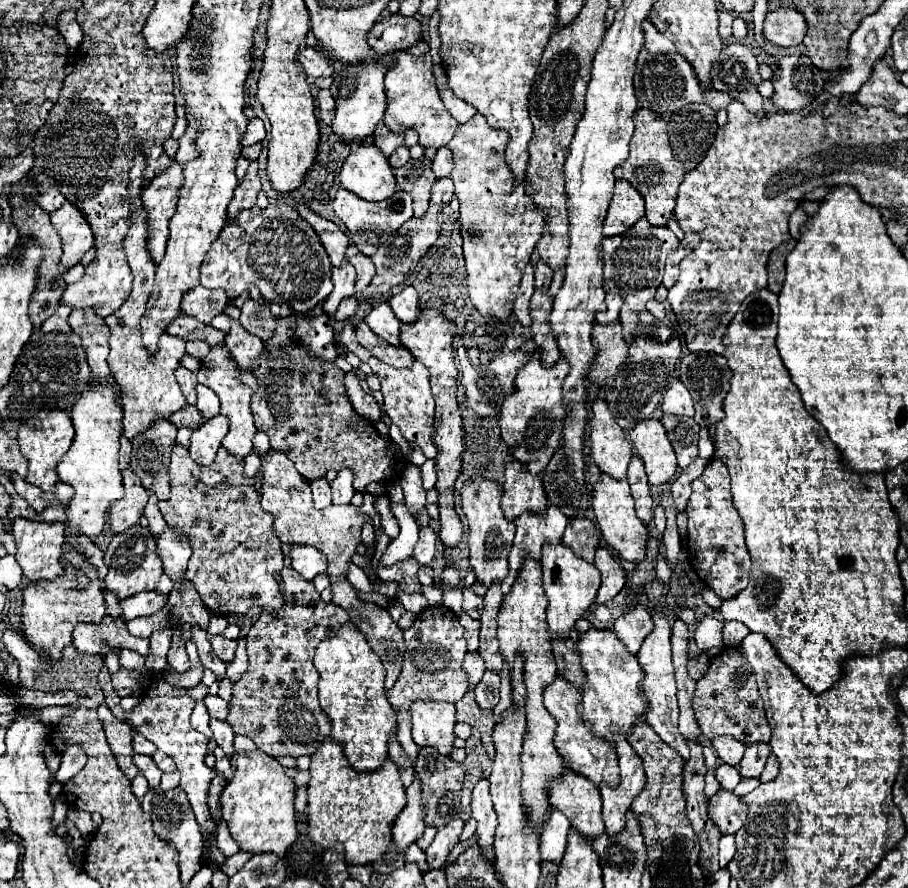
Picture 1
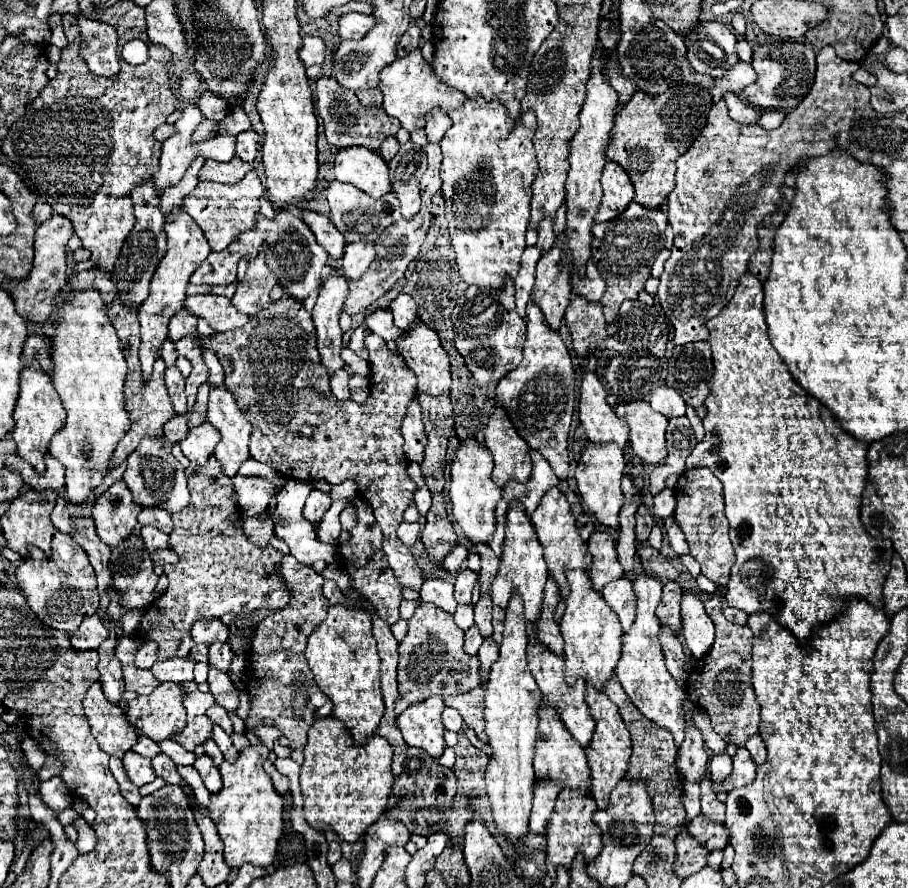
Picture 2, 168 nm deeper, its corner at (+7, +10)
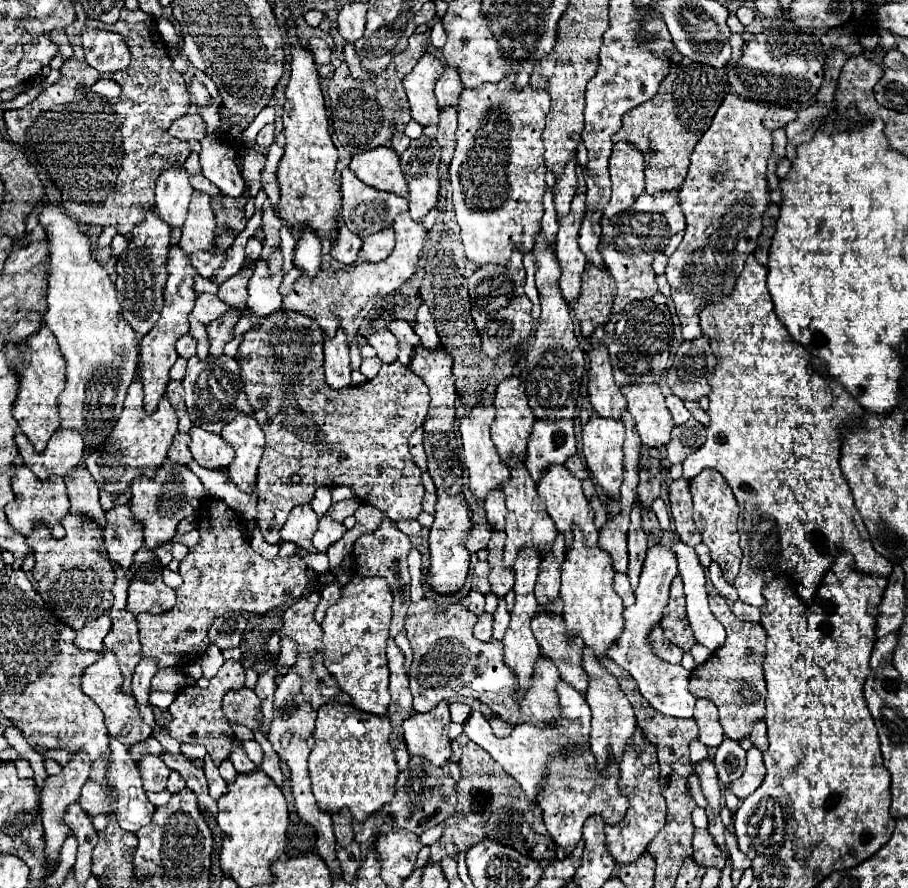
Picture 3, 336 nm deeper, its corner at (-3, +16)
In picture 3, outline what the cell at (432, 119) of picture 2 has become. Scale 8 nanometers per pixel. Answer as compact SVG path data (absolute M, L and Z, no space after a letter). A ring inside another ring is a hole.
M446 68L446 72L436 82L438 108L444 110L446 106L458 106L458 96L460 96L462 88L464 88L464 84L462 84L458 72L452 68Z

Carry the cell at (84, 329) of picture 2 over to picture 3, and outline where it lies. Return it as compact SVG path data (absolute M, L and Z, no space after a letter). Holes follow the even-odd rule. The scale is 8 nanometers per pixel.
M44 196L44 208L40 214L40 224L46 228L46 236L50 240L50 278L48 278L48 310L44 314L44 324L56 336L60 352L66 360L66 388L60 396L60 428L70 428L82 432L84 444L88 450L102 448L104 440L114 430L118 416L122 412L122 404L126 398L126 390L136 376L138 368L138 338L130 328L128 320L122 316L122 308L116 300L114 282L108 278L106 270L92 260L90 252L90 236L80 228L76 220L62 214L58 208L52 208L52 202Z

